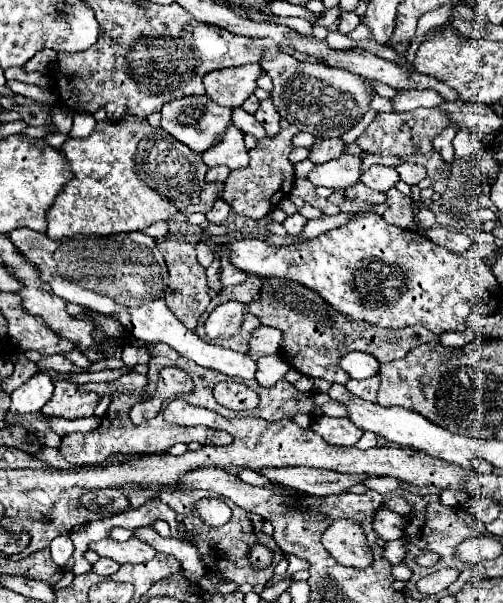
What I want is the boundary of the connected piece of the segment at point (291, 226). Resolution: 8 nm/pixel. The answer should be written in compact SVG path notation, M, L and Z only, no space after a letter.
M296 212L296 214L292 214L292 216L288 216L288 218L282 222L282 226L286 228L286 232L288 232L288 234L292 234L292 236L300 234L300 232L302 232L302 228L304 228L304 224L306 224L306 218L304 218L304 216L300 216L298 212Z

